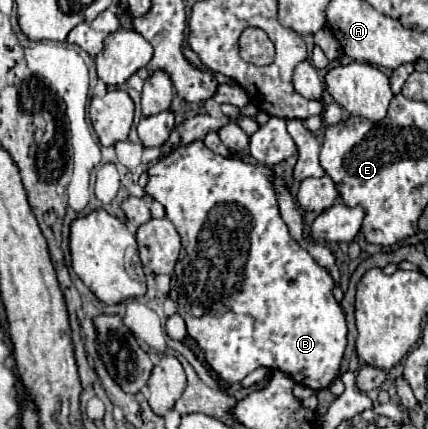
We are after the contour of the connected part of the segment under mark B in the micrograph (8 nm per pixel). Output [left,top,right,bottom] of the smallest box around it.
[146,141,346,391]

